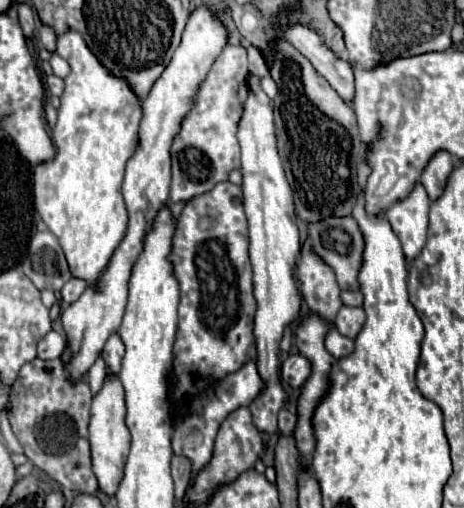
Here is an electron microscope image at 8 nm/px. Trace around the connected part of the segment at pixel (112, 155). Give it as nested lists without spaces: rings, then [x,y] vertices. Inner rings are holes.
[[[67,30],[65,34],[59,34],[57,36],[57,50],[55,50],[63,60],[69,62],[71,66],[71,72],[69,76],[65,78],[65,90],[63,90],[63,96],[61,96],[61,106],[59,106],[59,120],[55,125],[55,128],[51,130],[51,138],[53,144],[55,144],[55,158],[53,160],[47,160],[47,162],[41,162],[33,168],[33,202],[34,208],[40,218],[43,218],[43,222],[49,226],[49,230],[59,238],[59,244],[67,256],[67,262],[69,262],[69,268],[71,268],[71,274],[77,276],[77,278],[83,278],[87,280],[89,284],[93,284],[99,274],[103,272],[103,268],[107,266],[113,250],[117,248],[117,244],[121,242],[123,234],[125,234],[125,228],[127,228],[127,210],[125,210],[125,202],[123,202],[123,194],[121,194],[121,184],[123,184],[123,174],[125,174],[125,164],[127,160],[131,158],[131,154],[135,154],[135,146],[139,144],[139,122],[143,118],[143,108],[141,108],[141,102],[139,102],[139,96],[131,90],[131,86],[127,86],[127,82],[123,82],[123,78],[119,76],[113,76],[97,58],[95,54],[91,54],[91,50],[87,50],[87,44],[83,42],[83,36],[77,32],[77,30]]]

